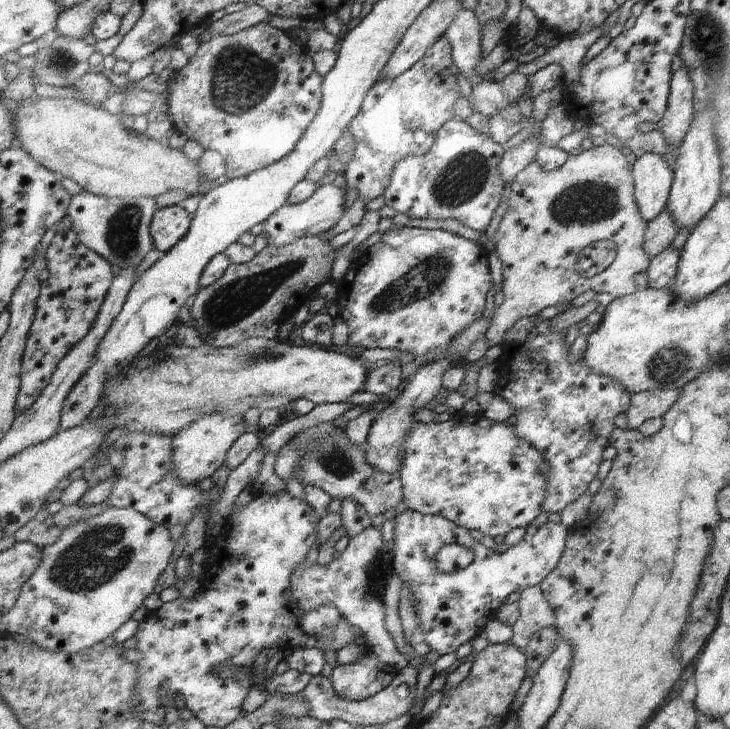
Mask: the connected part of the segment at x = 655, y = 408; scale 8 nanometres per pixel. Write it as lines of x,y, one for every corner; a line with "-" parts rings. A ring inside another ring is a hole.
655,389
632,395
631,406
624,414
627,427
638,429
643,421
660,417
673,404
678,391
675,389

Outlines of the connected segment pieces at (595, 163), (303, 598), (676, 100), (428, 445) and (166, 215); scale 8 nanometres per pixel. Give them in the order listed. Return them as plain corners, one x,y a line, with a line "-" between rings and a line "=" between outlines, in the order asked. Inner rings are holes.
611,145
592,147
569,160
554,171
546,171
536,160
522,170
511,184
508,208
493,238
495,251
503,262
503,281
500,285
503,300
491,318
491,326
485,334
488,346
502,344
506,332
510,331
518,320
531,318
543,312
549,306
573,302
587,290
608,292
615,299
635,294
647,287
646,268
650,257
643,248
645,242
646,221
643,220
638,200
635,196
633,176
634,165
629,164
627,155
-
615,241
618,244
618,258
600,275
584,277
578,271
578,262
582,252
591,243
=
371,526
350,540
348,547
341,556
329,565
319,565
316,562
308,566
305,561
293,571
293,600
307,611
317,610
322,606
334,605
346,619
359,628
366,636
366,646
370,654
375,654
387,667
395,671
408,666
406,656
403,656
393,636
385,628
385,605
382,596
386,580
395,573
394,556
388,548
380,530
=
678,66
671,76
671,92
666,100
666,111
658,123
655,123
655,128
671,147
679,146
692,124
692,90
693,84
689,82
687,70
=
459,412
453,416
453,419
446,422
434,422
423,424
418,422
416,429
412,429
408,435
406,443
406,458
404,466
399,472
399,478
402,481
403,500
408,509
419,512
423,515
442,515
444,518
455,522
457,525
463,526
468,530
474,529
483,533
483,535
495,538
495,536
503,535
505,537
509,532
528,528
531,522
542,512
544,503
548,496
548,483
550,482
550,465
546,462
546,458
539,452
529,441
525,441
516,433
514,421
508,423
499,423
490,420
482,415
471,418
=
180,204
159,209
155,213
152,225
150,226
156,248
165,253
169,252
179,241
182,241
187,236
193,219
193,215
187,213

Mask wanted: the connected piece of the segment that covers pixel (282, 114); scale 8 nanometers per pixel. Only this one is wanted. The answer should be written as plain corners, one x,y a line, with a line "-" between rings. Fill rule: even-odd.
266,21
250,26
232,35
216,36
209,41
205,41
197,49
197,52
188,59
187,64
177,71
177,76
173,76
168,86
170,90
168,115
175,125
176,132
183,132
187,138
198,140
206,149
220,152
226,160
227,178
229,180
250,175
252,172
284,159
298,147
298,142
306,134
311,123
319,117
320,108
322,107
322,86
325,77
315,68
314,60
306,51
307,49
309,47
306,44
302,46
295,44
287,34
278,28
269,26

